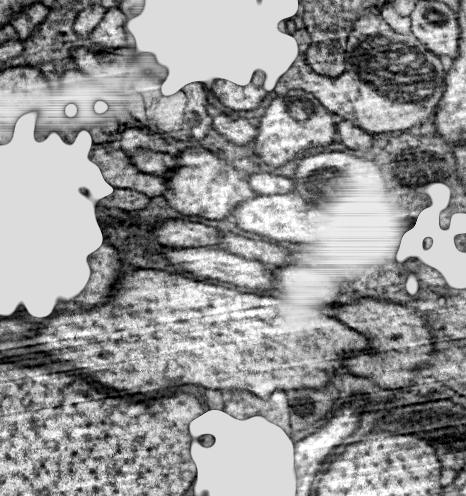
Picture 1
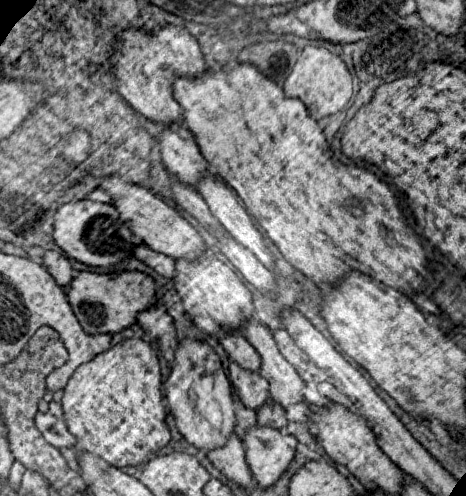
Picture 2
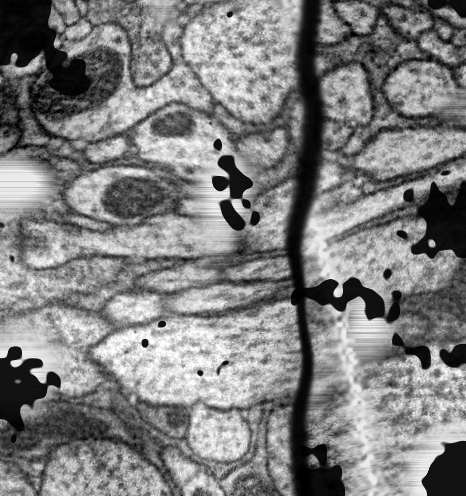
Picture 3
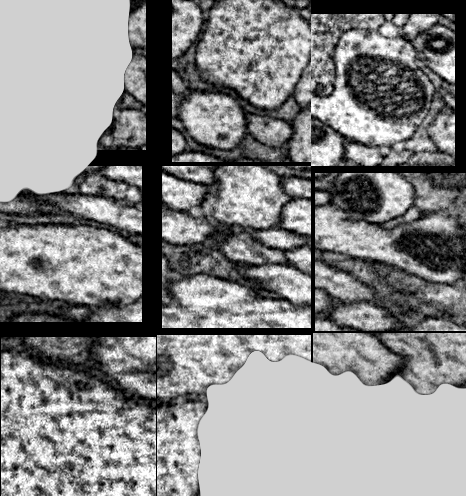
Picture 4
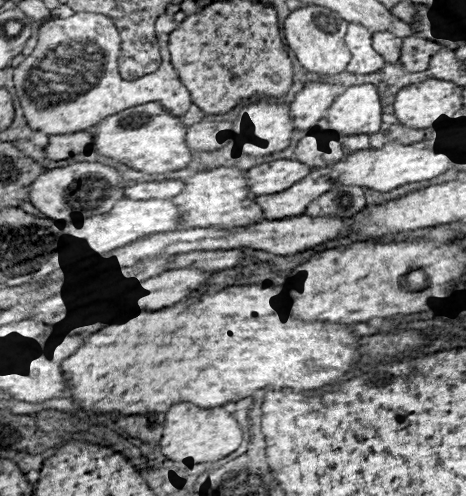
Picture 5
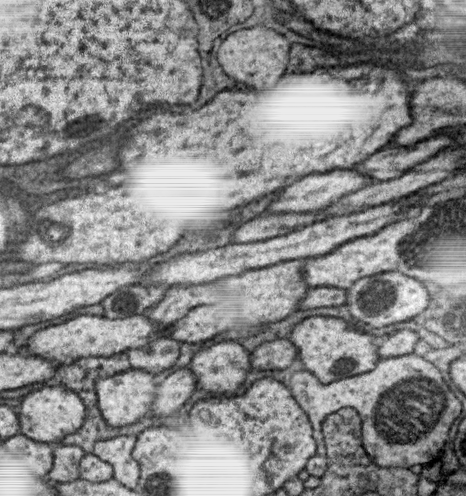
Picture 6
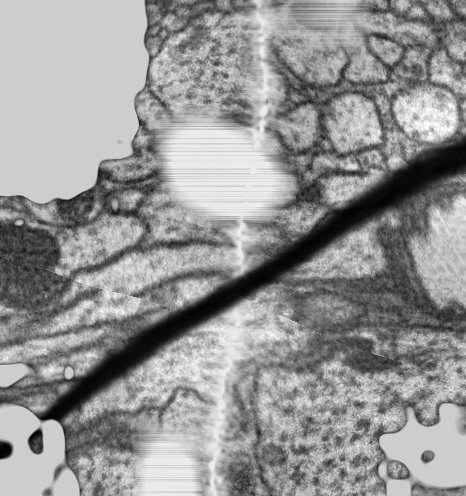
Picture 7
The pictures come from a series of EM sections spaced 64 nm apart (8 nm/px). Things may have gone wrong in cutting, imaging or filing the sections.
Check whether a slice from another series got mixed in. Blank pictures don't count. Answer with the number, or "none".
none

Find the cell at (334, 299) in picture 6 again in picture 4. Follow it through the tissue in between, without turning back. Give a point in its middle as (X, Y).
(292, 187)

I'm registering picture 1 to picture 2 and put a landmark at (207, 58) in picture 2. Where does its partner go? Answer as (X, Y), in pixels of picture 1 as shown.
(365, 381)

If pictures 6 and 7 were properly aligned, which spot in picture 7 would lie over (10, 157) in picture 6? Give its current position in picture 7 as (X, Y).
(435, 332)

